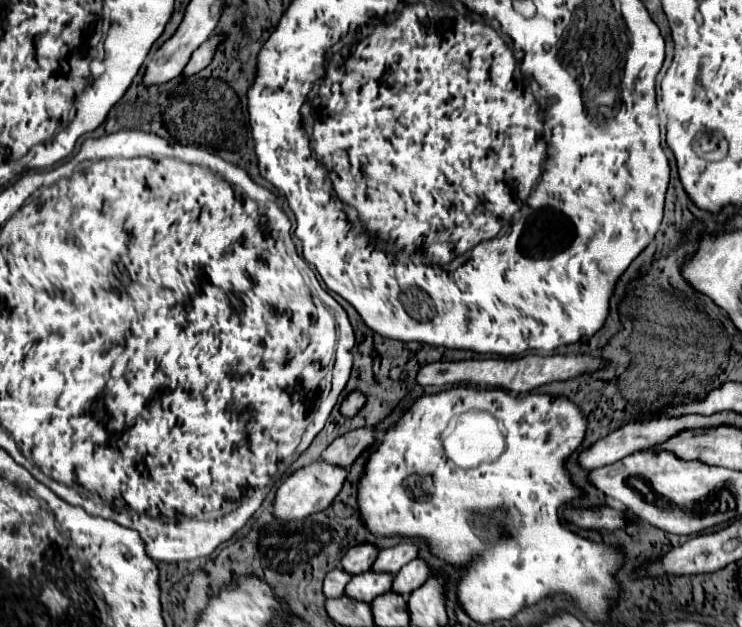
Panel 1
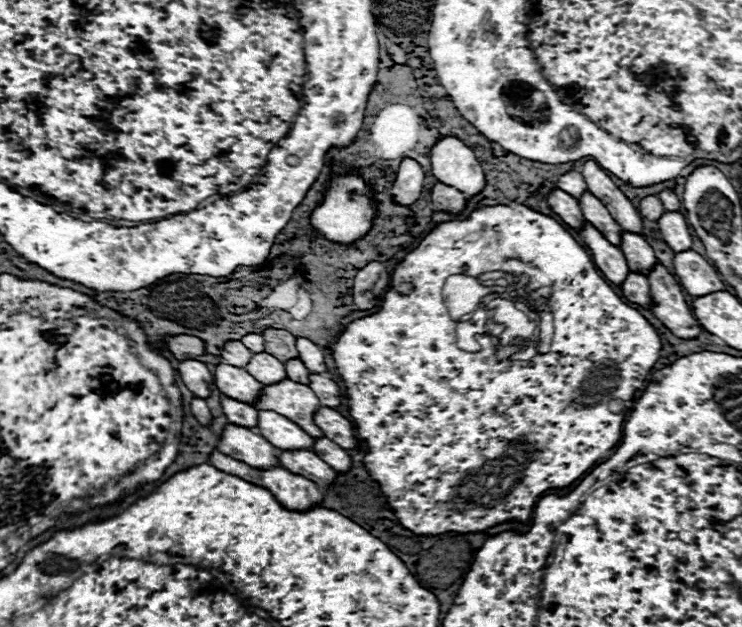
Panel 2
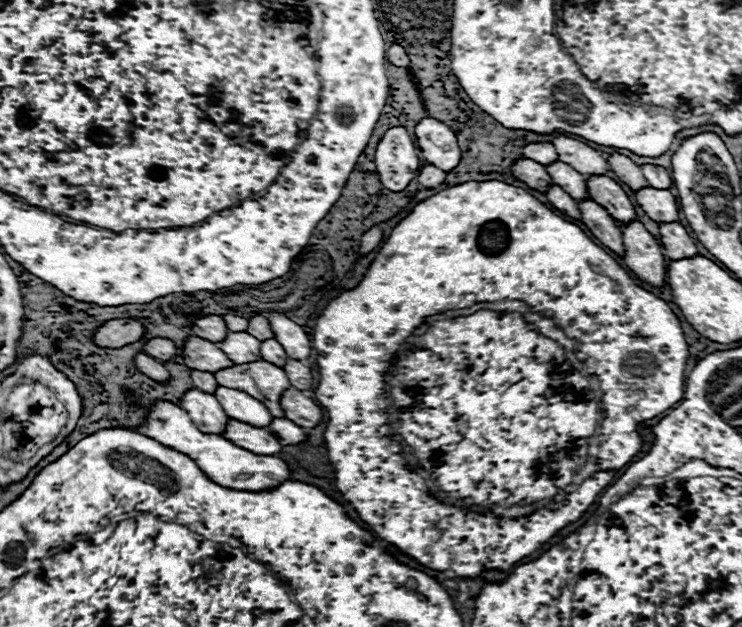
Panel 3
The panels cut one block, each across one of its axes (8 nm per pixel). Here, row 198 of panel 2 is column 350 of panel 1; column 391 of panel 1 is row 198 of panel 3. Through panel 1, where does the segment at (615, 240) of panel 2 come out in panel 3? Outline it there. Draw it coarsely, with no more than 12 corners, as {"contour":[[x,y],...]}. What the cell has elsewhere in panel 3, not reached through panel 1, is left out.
{"contour":[[564,162],[546,166],[554,184],[574,200],[590,196],[586,178]]}

